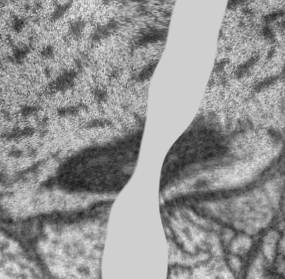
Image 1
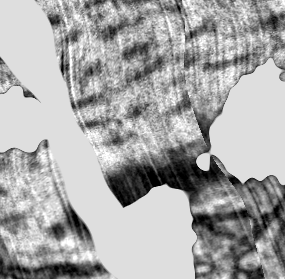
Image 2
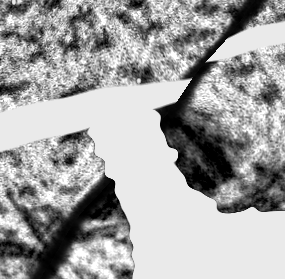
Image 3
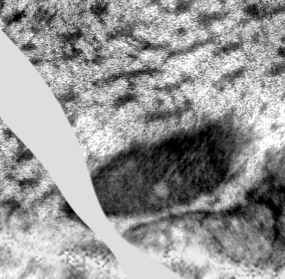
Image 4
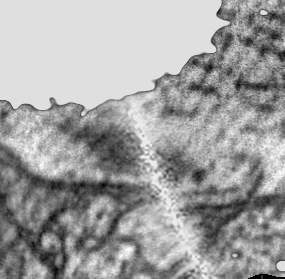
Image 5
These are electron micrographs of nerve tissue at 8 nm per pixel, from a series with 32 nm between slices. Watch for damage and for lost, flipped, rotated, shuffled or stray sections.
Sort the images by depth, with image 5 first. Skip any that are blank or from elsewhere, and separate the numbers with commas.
5, 2, 1, 4, 3

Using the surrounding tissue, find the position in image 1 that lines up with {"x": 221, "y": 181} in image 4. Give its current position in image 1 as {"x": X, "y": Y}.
{"x": 227, "y": 161}

